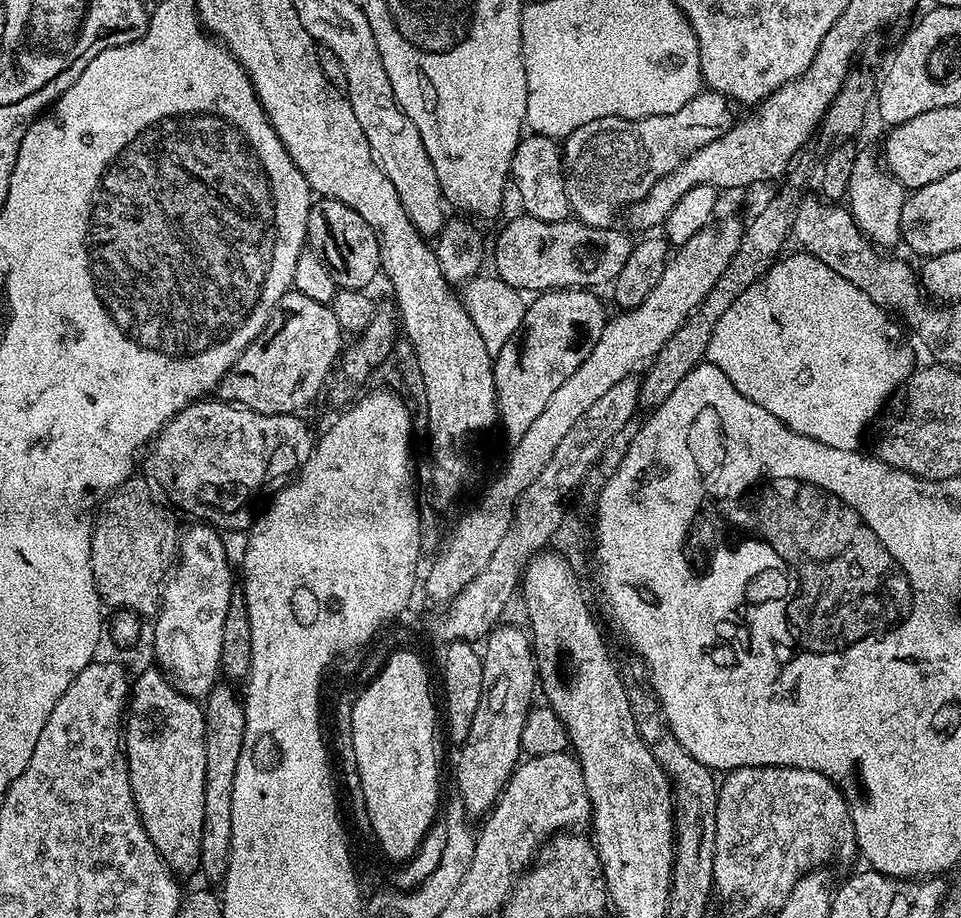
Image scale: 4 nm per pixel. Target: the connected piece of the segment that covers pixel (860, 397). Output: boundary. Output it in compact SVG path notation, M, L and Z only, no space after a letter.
M796 250L793 256L787 256L777 259L776 263L766 270L766 274L762 274L749 288L742 290L742 294L738 294L738 298L734 298L730 310L726 310L726 314L722 314L722 318L718 318L718 326L714 326L714 334L710 338L707 363L718 366L718 370L722 370L722 374L726 374L726 378L730 378L730 382L734 386L734 390L738 390L738 394L750 398L750 402L758 402L758 406L762 406L762 410L770 410L770 414L774 414L774 418L778 418L778 422L782 422L790 430L794 430L806 438L814 438L826 446L834 446L834 450L857 450L861 447L860 435L863 434L864 427L872 419L873 423L881 415L882 409L889 403L890 397L914 371L912 356L904 348L892 348L891 342L888 341L889 313L880 305L875 304L870 298L870 294L858 290L858 286L854 286L854 282L846 282L846 278L842 278L842 274L830 270L830 266L826 266L826 262L814 258L809 252Z

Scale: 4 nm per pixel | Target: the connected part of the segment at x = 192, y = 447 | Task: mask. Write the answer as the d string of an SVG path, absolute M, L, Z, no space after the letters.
M219 398L198 400L185 406L153 439L146 452L147 479L159 489L163 499L173 509L181 513L189 512L197 521L211 524L213 528L225 533L243 533L252 527L252 507L255 506L260 491L275 480L287 481L310 458L314 435L308 429L307 422L300 419L304 418L296 414L258 414Z

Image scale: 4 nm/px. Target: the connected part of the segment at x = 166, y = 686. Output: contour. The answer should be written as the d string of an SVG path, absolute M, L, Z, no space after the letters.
M151 666L130 684L130 695L122 733L124 756L128 759L130 790L140 812L140 821L154 842L154 850L177 877L185 878L200 866L202 834L204 833L204 779L206 778L206 722L203 707L193 697L184 696L171 680Z

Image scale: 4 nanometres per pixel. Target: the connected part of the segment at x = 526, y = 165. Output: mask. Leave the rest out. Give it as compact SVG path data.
M531 133L523 137L511 160L510 180L516 188L521 208L527 215L540 221L569 219L571 208L564 191L563 153L555 137Z

